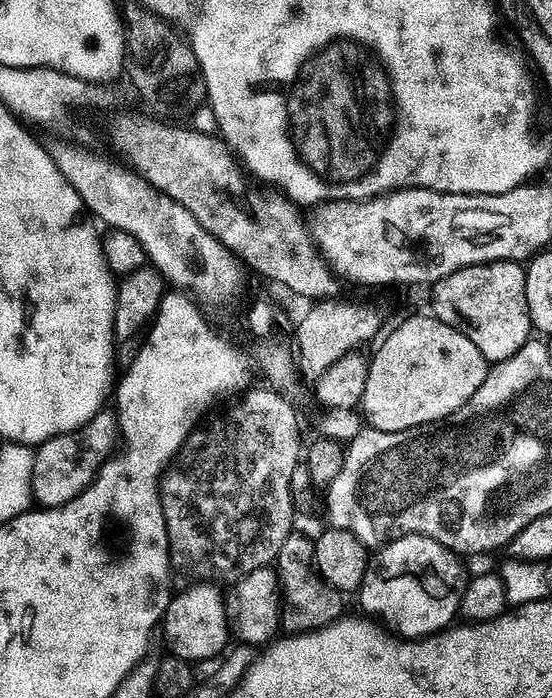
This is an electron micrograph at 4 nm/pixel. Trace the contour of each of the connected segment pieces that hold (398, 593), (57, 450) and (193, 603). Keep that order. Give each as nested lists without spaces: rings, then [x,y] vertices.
[[[403,536],[389,540],[368,561],[368,569],[358,589],[360,604],[369,612],[369,617],[375,618],[400,638],[419,640],[422,636],[433,636],[435,632],[445,631],[457,619],[466,583],[464,568],[460,563],[462,560],[457,553],[442,546],[442,542],[434,542],[434,538]]]
[[[101,410],[77,432],[67,432],[44,441],[34,452],[32,499],[40,508],[57,508],[70,502],[95,478],[118,442],[118,425],[111,411]]]
[[[198,582],[188,587],[192,588],[185,592],[177,591],[173,595],[164,612],[162,629],[164,628],[164,640],[168,643],[167,651],[180,660],[189,662],[219,656],[229,647],[228,640],[230,641],[225,597],[216,589],[219,587],[206,582]]]

